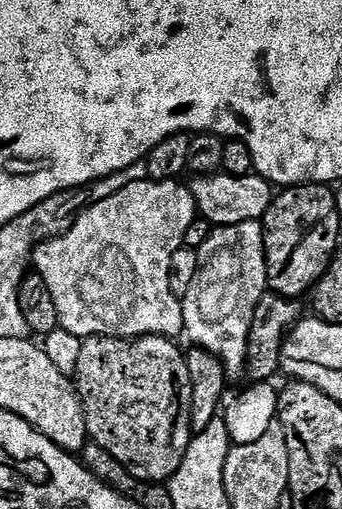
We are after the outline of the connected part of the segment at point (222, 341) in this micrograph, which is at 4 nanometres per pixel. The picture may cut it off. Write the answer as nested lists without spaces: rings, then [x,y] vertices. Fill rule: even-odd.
[[[261,221],[213,227],[198,253],[194,298],[196,296],[196,308],[204,320],[189,319],[186,336],[207,352],[214,353],[229,373],[239,368],[241,371],[246,364],[244,355],[254,310],[269,291]]]

